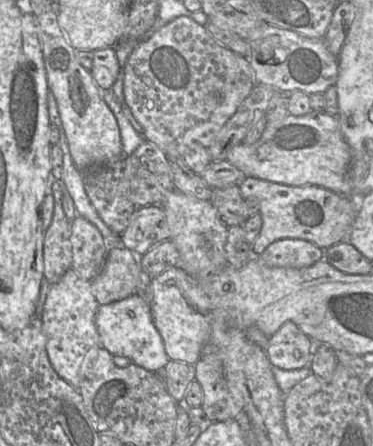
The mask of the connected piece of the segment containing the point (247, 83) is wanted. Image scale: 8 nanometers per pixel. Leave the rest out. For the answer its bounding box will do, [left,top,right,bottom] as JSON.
[123,16,255,156]

